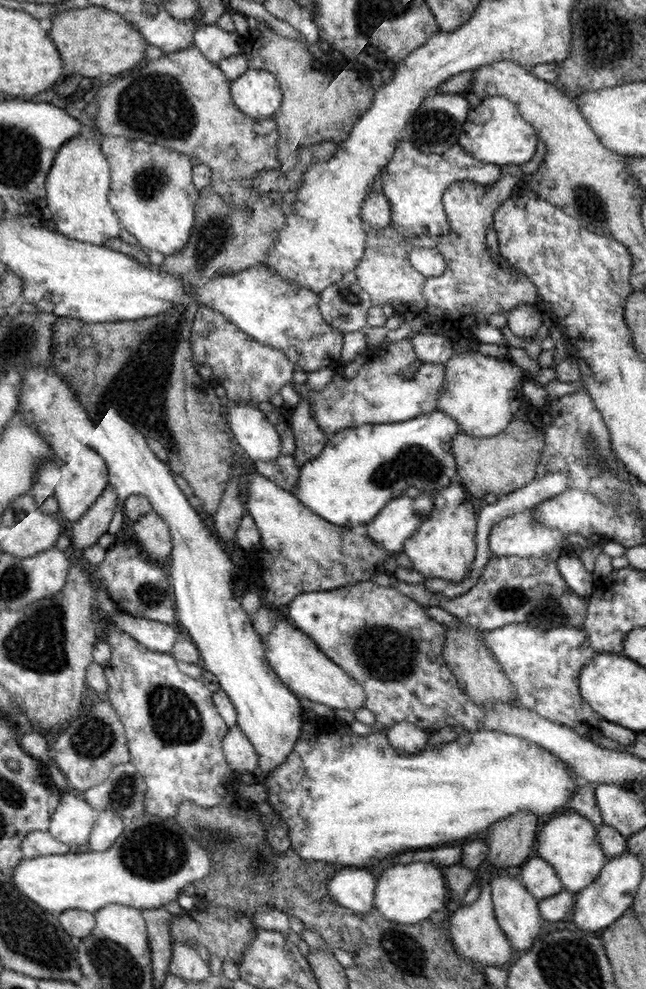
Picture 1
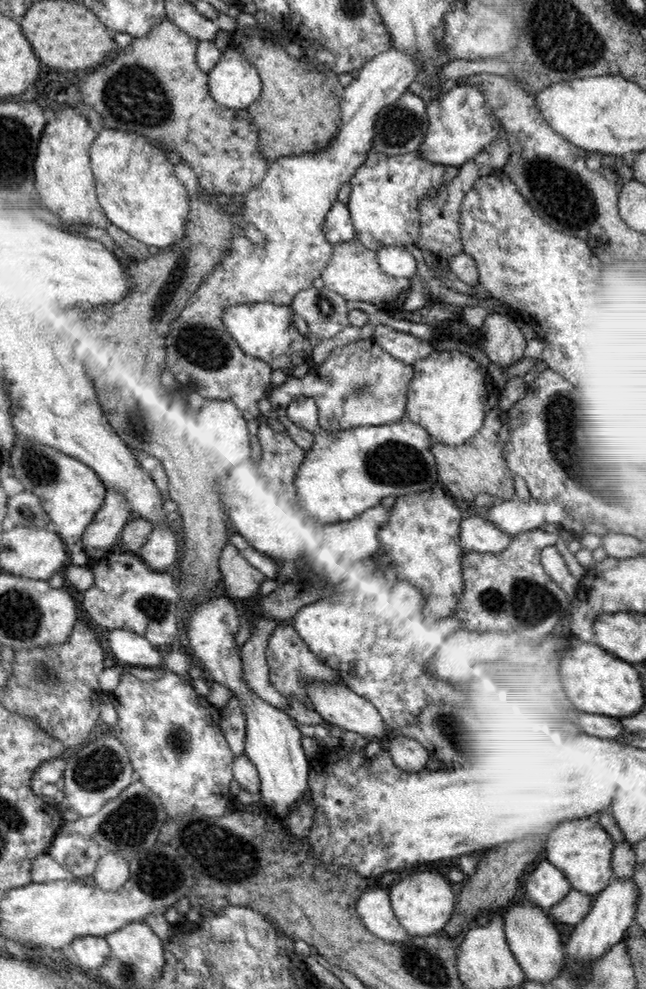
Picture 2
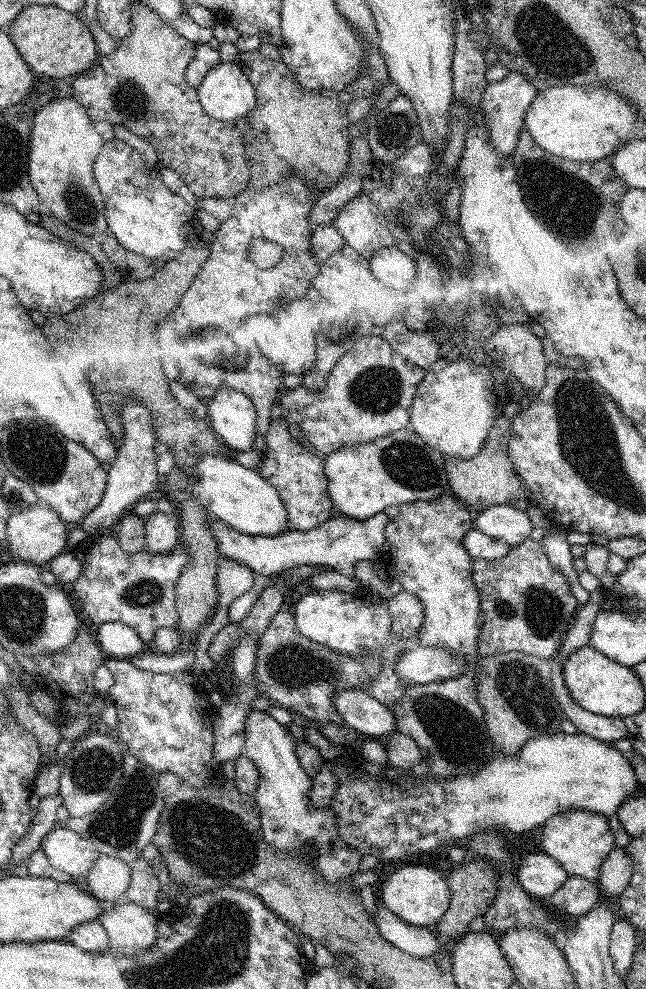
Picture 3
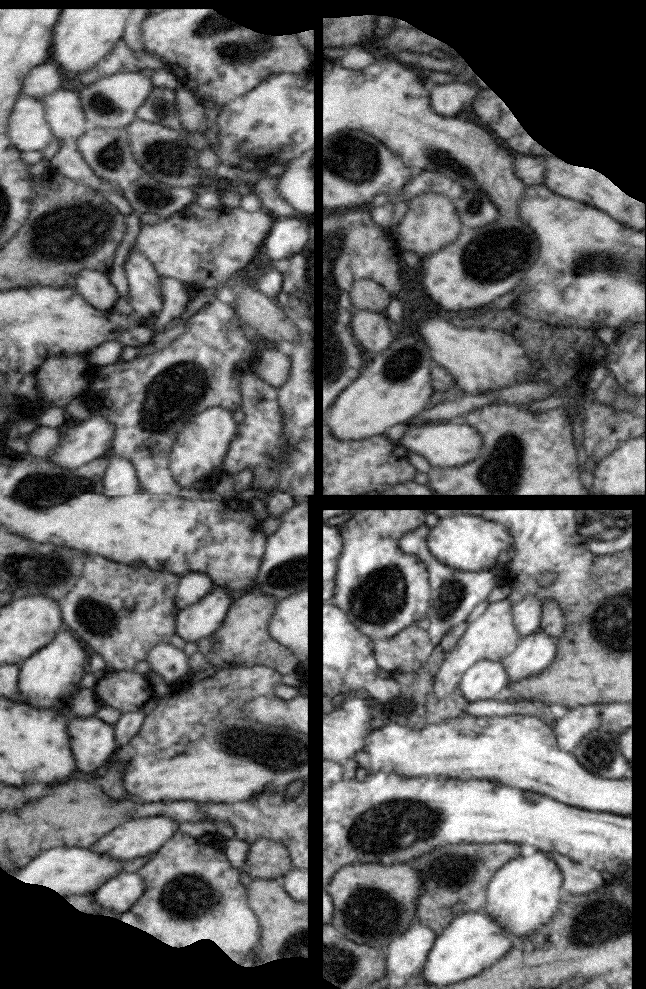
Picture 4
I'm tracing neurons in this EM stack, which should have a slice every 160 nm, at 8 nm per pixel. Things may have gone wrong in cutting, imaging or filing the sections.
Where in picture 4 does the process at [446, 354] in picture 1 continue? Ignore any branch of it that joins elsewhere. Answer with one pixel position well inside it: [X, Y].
[410, 648]

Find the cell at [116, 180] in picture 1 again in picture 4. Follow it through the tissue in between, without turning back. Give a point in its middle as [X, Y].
[639, 469]

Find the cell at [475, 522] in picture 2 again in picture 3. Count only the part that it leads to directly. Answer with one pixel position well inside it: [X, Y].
[479, 546]

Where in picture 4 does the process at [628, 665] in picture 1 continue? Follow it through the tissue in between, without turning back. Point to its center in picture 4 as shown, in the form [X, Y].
[26, 624]

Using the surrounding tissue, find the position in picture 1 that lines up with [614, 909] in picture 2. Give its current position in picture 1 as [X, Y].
[599, 904]

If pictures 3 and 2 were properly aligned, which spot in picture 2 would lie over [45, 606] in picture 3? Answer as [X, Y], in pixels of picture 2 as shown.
[44, 614]

